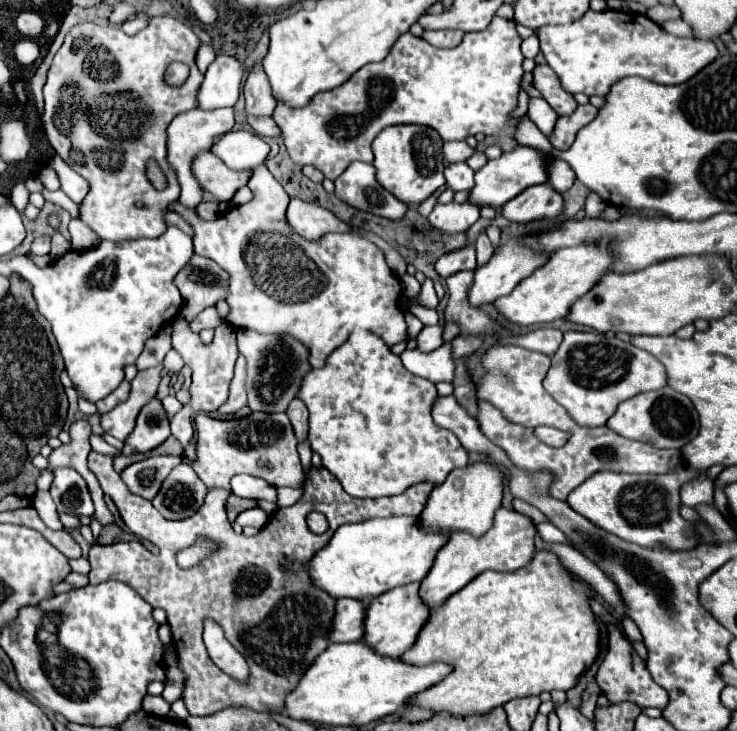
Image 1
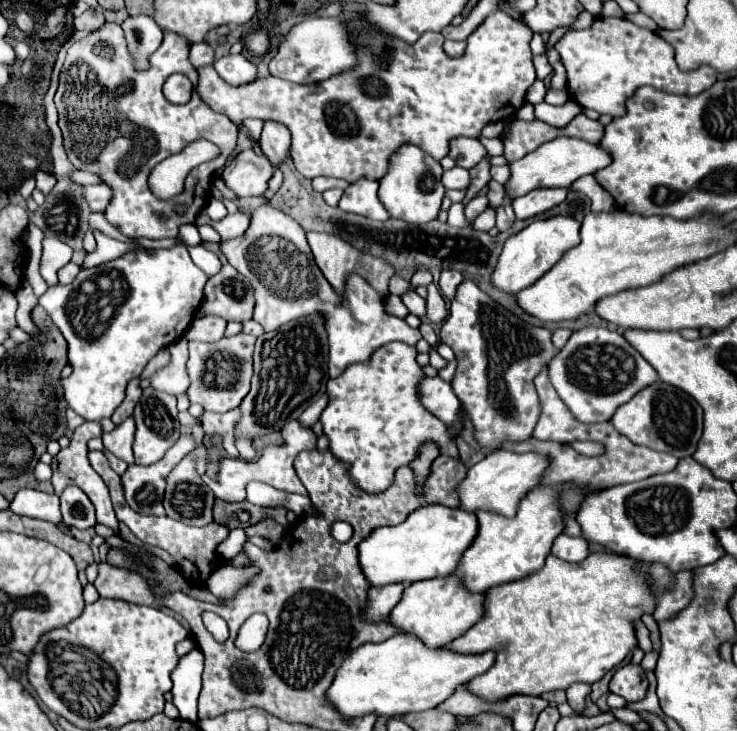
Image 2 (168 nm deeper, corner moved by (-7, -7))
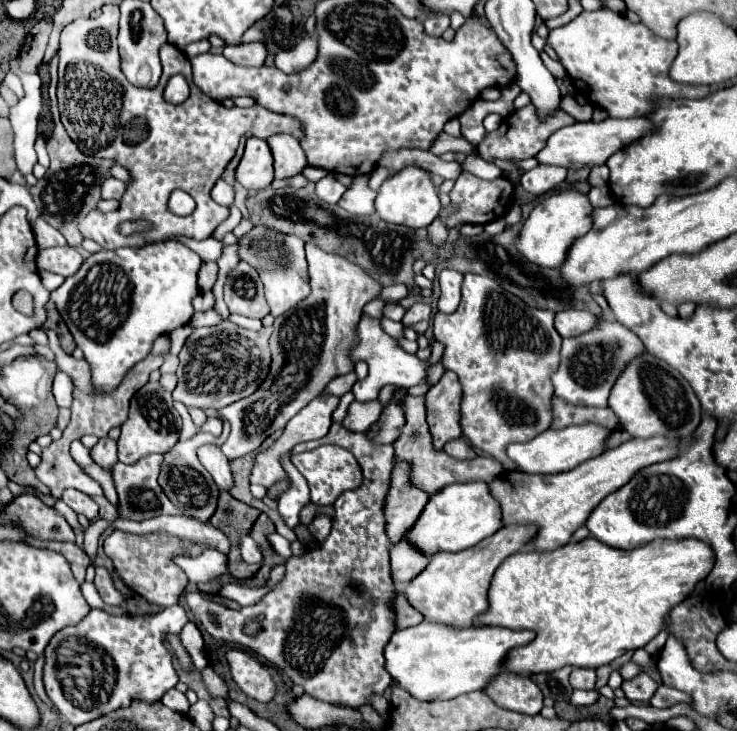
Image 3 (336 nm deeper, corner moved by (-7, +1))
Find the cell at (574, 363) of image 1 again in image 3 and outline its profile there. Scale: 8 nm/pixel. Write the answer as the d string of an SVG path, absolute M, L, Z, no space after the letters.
M601 319L597 325L577 337L563 339L561 347L561 363L553 371L551 381L555 387L555 395L563 397L565 401L573 405L585 405L585 407L605 407L609 393L623 373L623 369L637 357L645 353L645 345L635 337L631 331L627 331L617 321Z

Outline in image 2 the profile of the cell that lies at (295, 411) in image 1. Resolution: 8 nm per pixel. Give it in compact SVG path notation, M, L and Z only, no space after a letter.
M323 395L321 399L317 399L315 403L311 403L307 409L305 409L305 413L299 417L299 421L305 425L315 425L317 421L319 421L319 417L321 417L321 413L323 413L323 409L327 407L327 395Z

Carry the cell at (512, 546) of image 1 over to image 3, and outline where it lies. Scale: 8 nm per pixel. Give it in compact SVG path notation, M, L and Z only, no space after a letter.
M667 437L629 439L619 445L619 449L611 449L593 459L587 459L567 473L523 475L519 471L503 471L495 481L489 483L489 493L497 503L501 503L503 527L535 525L537 533L529 545L535 551L555 551L571 543L573 533L585 525L587 517L603 497L623 487L639 469L675 457L679 445L681 441L667 441Z

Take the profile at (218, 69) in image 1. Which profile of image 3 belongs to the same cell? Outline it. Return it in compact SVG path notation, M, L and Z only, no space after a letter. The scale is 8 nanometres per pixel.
M247 43L247 45L225 45L223 55L235 65L261 67L267 57L267 51L263 43Z

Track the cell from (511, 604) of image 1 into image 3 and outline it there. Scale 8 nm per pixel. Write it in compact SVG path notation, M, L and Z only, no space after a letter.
M587 537L579 543L571 541L569 545L563 545L555 551L547 551L547 553L537 553L537 551L519 551L519 553L513 553L511 557L507 557L501 567L497 569L493 581L491 581L491 589L489 589L489 609L485 613L481 613L477 619L475 619L475 625L485 625L485 627L509 627L509 629L529 629L535 633L535 639L523 647L515 647L507 653L507 659L503 663L503 667L511 673L519 673L519 675L537 675L537 673L553 673L555 669L561 669L565 665L571 665L571 667L585 667L585 669L597 669L601 665L581 665L581 663L603 663L603 665L609 665L611 661L615 661L617 657L621 657L625 651L635 651L639 647L645 647L663 627L663 617L675 607L679 605L687 593L701 581L709 575L711 567L713 567L713 561L715 561L715 555L711 553L711 549L707 549L707 545L703 541L695 541L695 539L687 539L687 541L653 541L651 545L643 545L643 547L637 547L637 549L631 549L631 551L623 551L623 549L615 549L615 547L609 547L609 545L603 545L599 543L597 539L593 537Z

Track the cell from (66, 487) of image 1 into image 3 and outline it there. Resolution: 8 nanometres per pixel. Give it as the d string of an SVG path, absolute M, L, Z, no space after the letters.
M65 489L61 499L63 499L75 513L85 515L89 521L97 519L97 503L95 503L89 495L85 495L85 493L77 491L77 489Z

